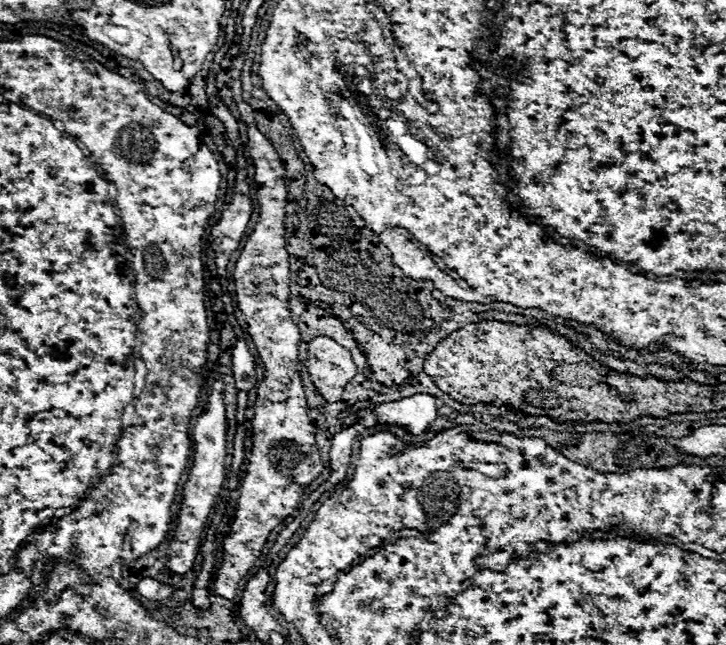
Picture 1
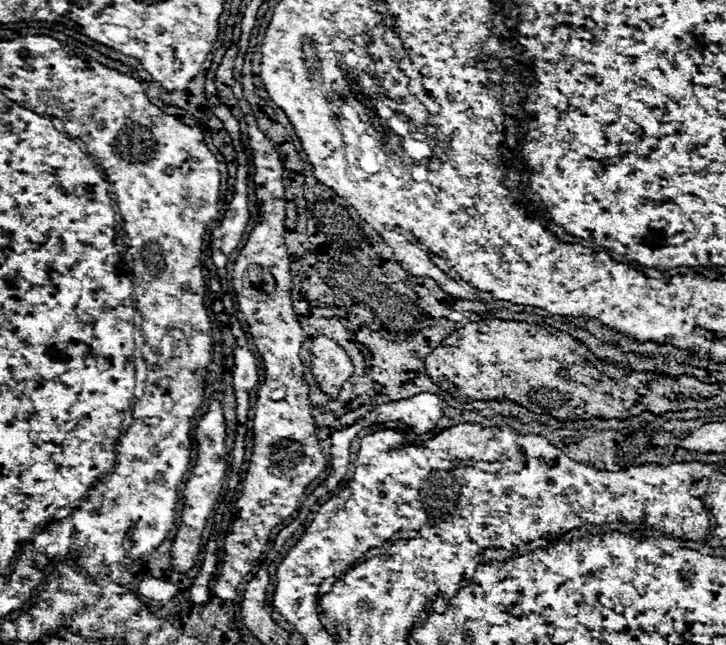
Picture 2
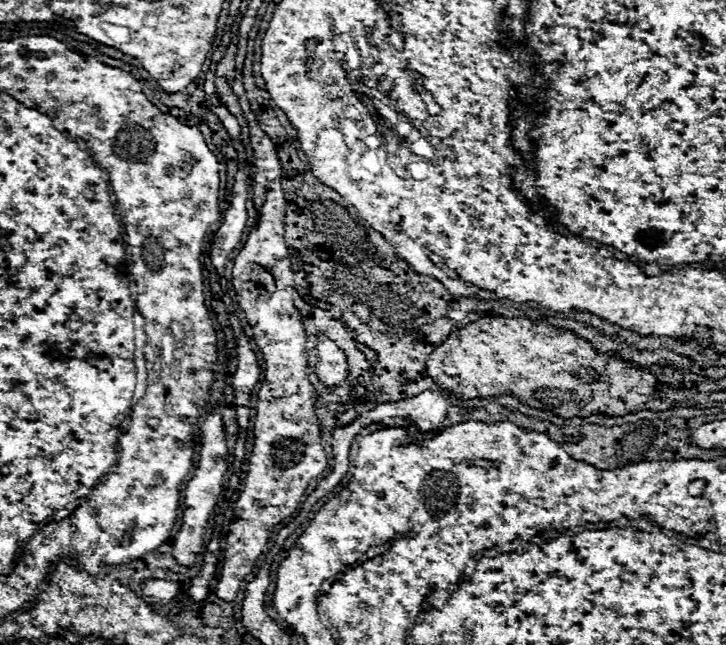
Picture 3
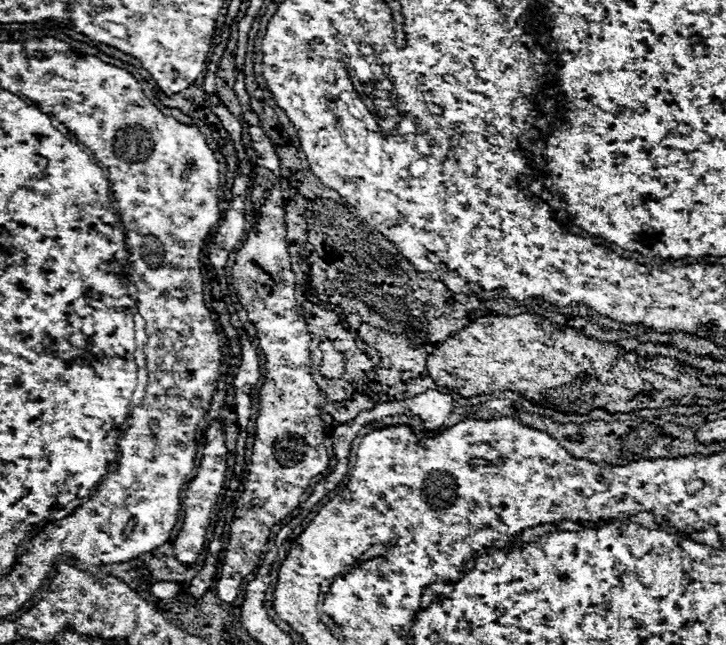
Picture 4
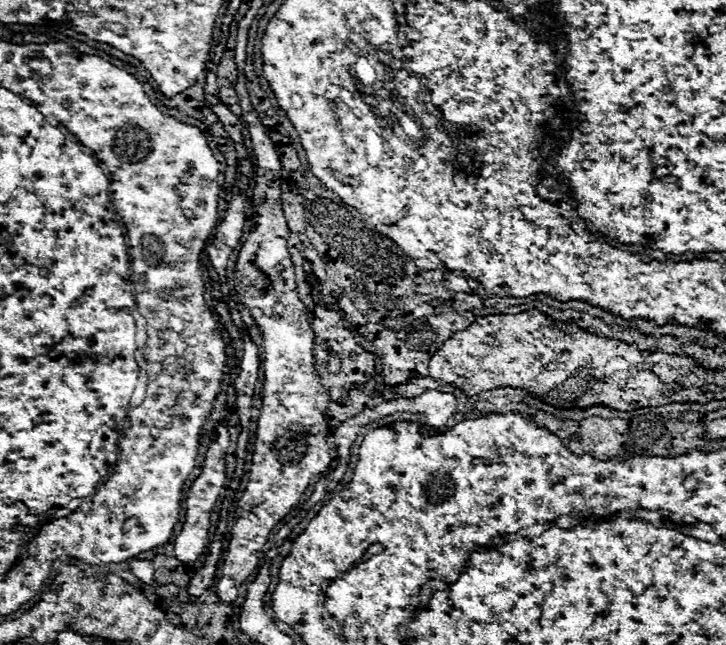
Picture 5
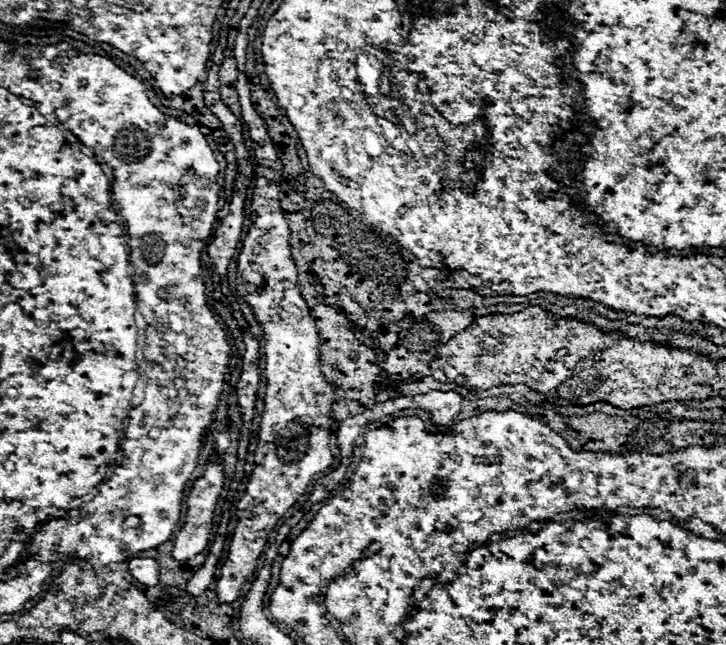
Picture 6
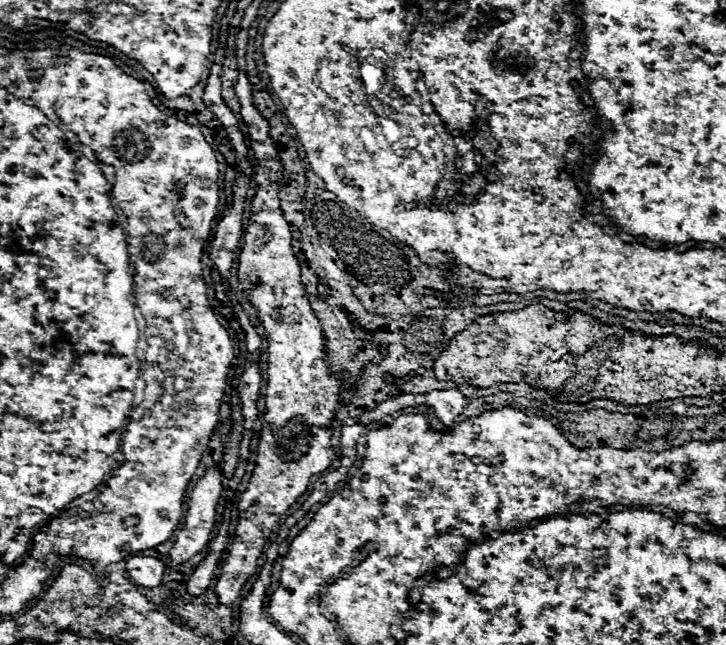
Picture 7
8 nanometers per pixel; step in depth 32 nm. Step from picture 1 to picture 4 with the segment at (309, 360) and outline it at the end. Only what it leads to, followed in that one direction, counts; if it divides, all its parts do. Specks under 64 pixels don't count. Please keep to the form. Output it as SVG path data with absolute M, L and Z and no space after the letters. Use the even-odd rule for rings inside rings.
M322 338L320 342L322 350L322 364L318 366L320 374L330 380L340 380L344 376L344 356L334 348L334 344L328 338Z

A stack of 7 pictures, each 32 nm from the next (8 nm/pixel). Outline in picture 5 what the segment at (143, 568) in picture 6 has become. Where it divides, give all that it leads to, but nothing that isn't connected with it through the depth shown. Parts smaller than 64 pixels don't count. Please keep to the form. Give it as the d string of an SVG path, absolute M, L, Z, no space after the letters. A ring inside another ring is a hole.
M133 558L130 562L130 569L134 575L145 584L155 584L155 570L153 569L152 562L149 560L138 560L137 558Z

